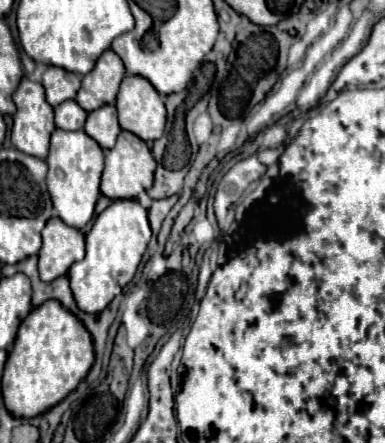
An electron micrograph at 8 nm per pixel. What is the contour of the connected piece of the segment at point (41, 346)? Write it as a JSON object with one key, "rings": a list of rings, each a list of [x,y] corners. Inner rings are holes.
{"rings":[[[54,299],[34,307],[20,325],[18,337],[4,367],[2,395],[8,411],[14,417],[24,419],[48,411],[78,387],[78,383],[90,371],[92,363],[92,337],[84,323],[76,319],[76,315],[64,311],[64,307],[60,307],[60,303]]]}

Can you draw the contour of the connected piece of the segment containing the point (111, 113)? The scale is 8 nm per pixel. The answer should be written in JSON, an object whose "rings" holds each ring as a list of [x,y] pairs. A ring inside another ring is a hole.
{"rings":[[[104,105],[96,111],[88,113],[84,131],[96,139],[100,143],[102,149],[112,149],[116,143],[118,133],[122,131],[118,125],[118,117],[116,117],[116,107],[114,105]]]}

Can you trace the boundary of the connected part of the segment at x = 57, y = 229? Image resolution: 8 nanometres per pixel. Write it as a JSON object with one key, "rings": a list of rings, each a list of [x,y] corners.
{"rings":[[[52,217],[42,231],[42,249],[38,253],[38,269],[42,281],[54,281],[66,275],[70,265],[84,259],[84,235],[66,225],[60,217]]]}

